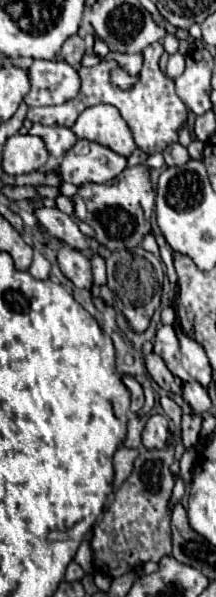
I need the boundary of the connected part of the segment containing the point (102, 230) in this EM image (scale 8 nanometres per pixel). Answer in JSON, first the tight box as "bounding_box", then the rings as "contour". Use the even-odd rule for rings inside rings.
{"bounding_box":[71,164,155,252],"contour":[[[143,164],[125,168],[117,178],[113,178],[107,184],[93,184],[93,182],[81,184],[71,200],[73,200],[73,220],[79,226],[79,230],[83,232],[83,236],[95,238],[101,246],[105,246],[113,252],[117,252],[121,248],[131,250],[131,248],[139,246],[143,242],[143,238],[151,232],[151,222],[149,220],[151,220],[153,206],[155,206],[155,190],[153,190],[153,184],[151,184],[149,168],[143,166]]]}

